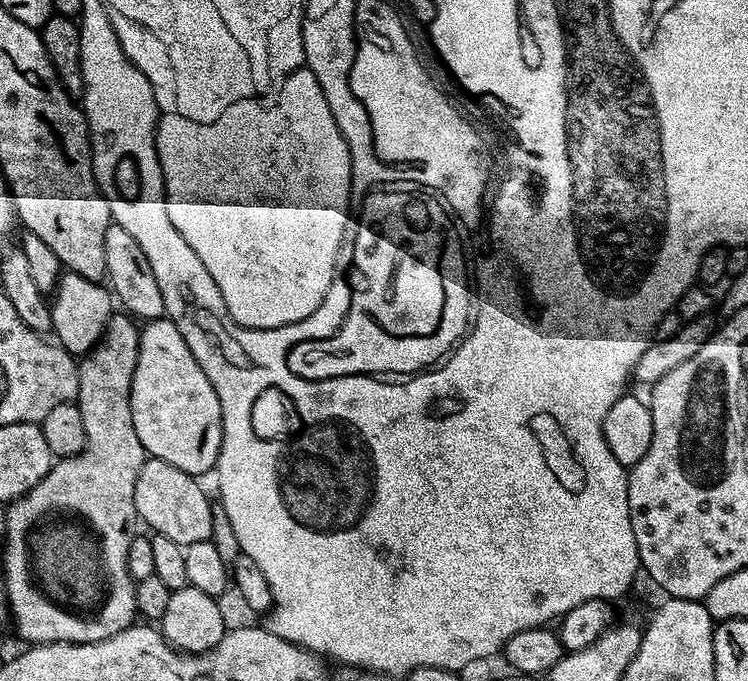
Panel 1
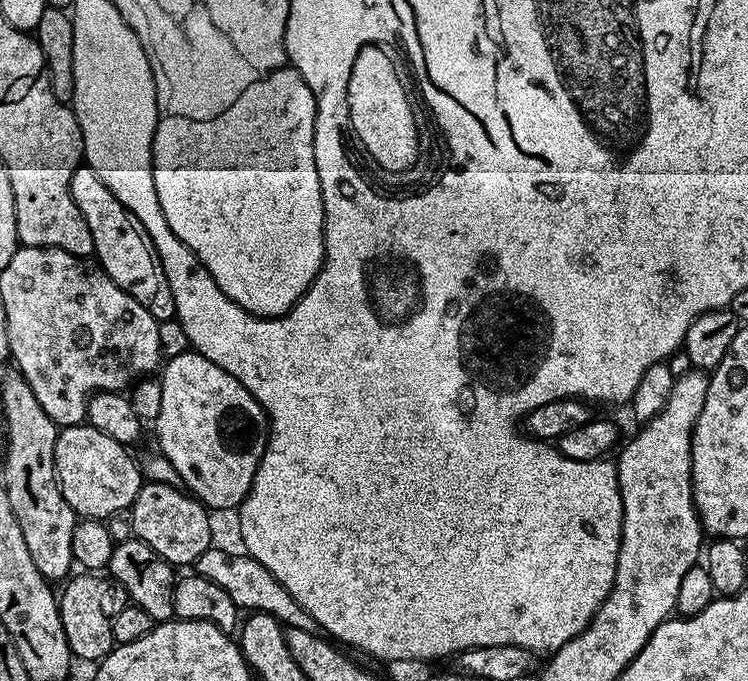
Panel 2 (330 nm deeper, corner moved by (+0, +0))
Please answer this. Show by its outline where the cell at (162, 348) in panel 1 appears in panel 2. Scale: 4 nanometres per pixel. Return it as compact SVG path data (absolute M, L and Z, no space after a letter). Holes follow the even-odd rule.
M195 350L187 351L178 353L169 364L167 361L158 376L162 386L162 406L154 412L156 440L160 443L157 445L159 451L170 458L174 470L182 474L184 488L205 508L236 510L242 501L249 499L248 491L254 482L258 462L262 462L262 454L268 448L270 421L254 394L250 394L250 390L246 390L246 386L242 386L234 374L226 374L222 366L214 366L210 358Z

